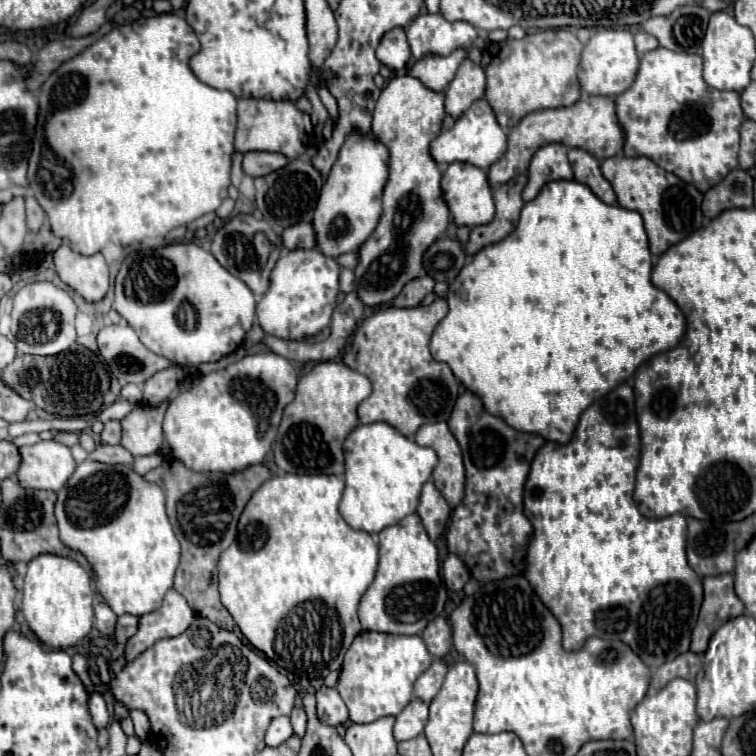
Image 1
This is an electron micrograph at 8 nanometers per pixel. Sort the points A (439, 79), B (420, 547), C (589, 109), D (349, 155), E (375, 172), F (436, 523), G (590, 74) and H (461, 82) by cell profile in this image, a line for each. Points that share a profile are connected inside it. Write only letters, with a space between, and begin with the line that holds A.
A
B
C
D E
F
G
H

